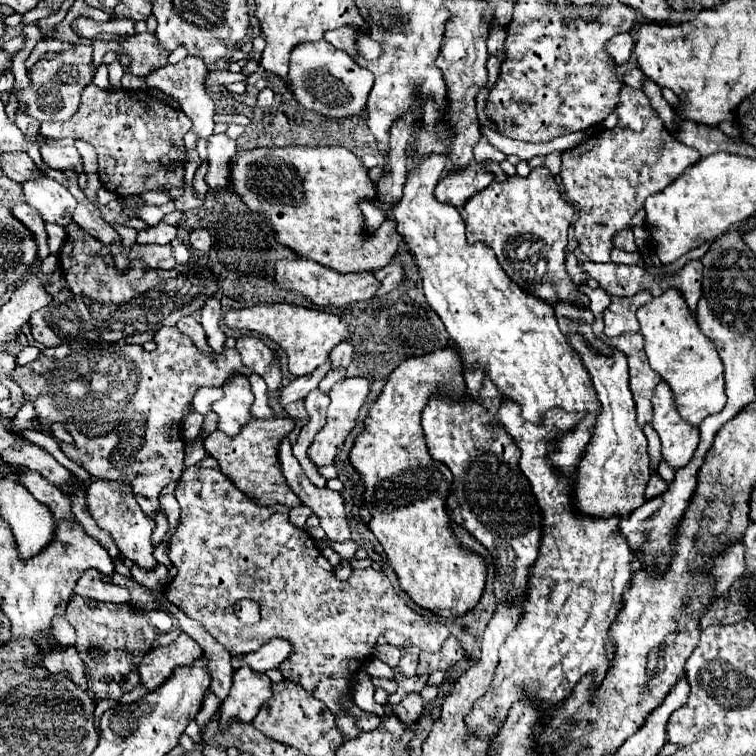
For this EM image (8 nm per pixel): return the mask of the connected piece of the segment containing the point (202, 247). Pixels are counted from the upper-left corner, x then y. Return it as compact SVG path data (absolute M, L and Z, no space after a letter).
M205 229L191 231L191 247L201 253L209 253L211 249L211 235Z

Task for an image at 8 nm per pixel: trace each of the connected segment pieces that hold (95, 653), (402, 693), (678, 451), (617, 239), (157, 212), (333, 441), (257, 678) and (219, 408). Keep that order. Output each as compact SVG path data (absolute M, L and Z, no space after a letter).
M71 597L65 619L75 627L75 649L87 665L85 673L89 677L89 693L97 701L119 699L123 693L139 685L137 667L141 659L155 647L157 639L155 627L149 625L145 617L135 615L129 604L103 603L85 597Z
M395 667L395 673L397 673L397 691L389 695L387 705L397 705L409 693L421 693L421 689L427 685L427 677L405 677L397 667Z
M665 383L657 385L651 403L653 403L653 429L657 431L663 445L661 449L663 461L677 471L691 461L699 445L699 431L689 429L685 421L677 417L677 411L673 409L673 395L669 393Z
M623 229L619 233L613 235L613 245L621 251L635 251L635 239L633 239L633 231L631 229Z
M173 201L167 203L167 205L161 205L161 207L155 207L155 205L139 205L139 207L137 207L137 217L139 217L141 221L145 221L149 227L155 227L155 225L159 225L159 223L163 221L163 217L165 217L167 213L171 213L171 211L175 211Z
M349 377L349 379L341 379L339 383L335 383L333 389L329 391L331 405L329 405L329 409L327 409L327 423L325 423L325 427L315 435L315 441L311 443L309 453L307 453L307 457L309 457L317 467L323 467L323 465L331 465L331 463L333 463L337 451L343 447L345 437L347 437L349 431L355 427L357 413L359 413L359 409L363 407L365 397L369 395L369 387L371 387L371 381L369 381L369 379Z
M237 669L233 675L233 687L229 693L229 701L221 705L221 731L229 729L231 719L239 719L241 723L251 723L263 703L271 697L271 681L265 673L257 673L253 669Z
M245 375L233 377L227 385L223 385L223 399L213 403L213 411L219 415L219 429L225 435L237 435L241 427L245 427L251 417L253 391L249 379Z

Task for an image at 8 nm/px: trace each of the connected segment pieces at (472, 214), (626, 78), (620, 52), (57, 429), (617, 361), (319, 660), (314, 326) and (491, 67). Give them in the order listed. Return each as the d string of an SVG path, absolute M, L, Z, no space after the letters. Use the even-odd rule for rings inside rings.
M537 167L529 173L529 177L521 179L519 175L507 177L501 185L497 181L489 185L489 189L483 189L477 193L477 197L469 199L469 205L465 205L465 225L467 225L467 241L479 243L483 241L489 245L507 277L517 283L523 291L529 295L535 295L539 299L545 299L551 307L557 303L571 303L575 307L587 307L589 299L581 295L575 287L575 283L569 279L565 271L565 249L567 249L567 231L573 221L573 207L563 201L563 195L557 187L557 179L549 173L547 167Z
M631 69L631 71L627 71L623 75L623 83L629 85L629 87L633 87L633 89L641 89L643 81L645 81L645 75L639 69Z
M619 33L607 41L605 49L609 51L609 55L613 57L613 61L617 65L625 65L629 61L629 55L633 49L633 35L631 33Z
M53 423L53 425L49 425L49 431L51 431L51 435L53 435L55 439L59 439L61 443L75 443L73 437L69 435L69 431L67 431L61 423Z
M577 333L569 335L569 343L581 355L581 361L587 367L591 383L597 391L597 399L601 401L601 409L591 431L591 441L577 467L575 505L581 513L595 517L609 517L615 513L629 515L645 503L645 487L651 473L647 439L641 427L635 423L635 403L627 385L629 373L625 355L621 351L615 351L613 357L605 357L599 351L591 349L587 341Z
M185 469L181 481L177 483L175 497L181 505L181 525L171 541L169 559L179 573L169 583L165 599L179 607L187 617L197 619L197 623L201 623L233 657L257 651L271 637L287 639L293 645L293 653L287 663L279 667L283 677L301 685L309 693L321 693L321 701L329 705L331 713L337 717L337 727L341 729L345 741L359 737L361 731L355 725L357 719L349 715L341 703L341 695L351 693L353 675L363 667L363 663L369 661L369 657L373 657L377 637L395 629L421 651L437 653L443 641L451 635L445 625L407 607L385 573L375 569L355 569L347 581L339 581L333 571L321 569L315 561L319 551L313 537L289 521L289 507L257 507L253 501L247 501L245 493L237 491L237 487L219 469ZM241 599L253 599L259 603L261 621L257 625L237 627L235 603Z
M259 303L255 307L229 311L223 323L231 329L241 329L253 335L269 337L277 347L285 351L289 373L295 377L313 373L321 363L327 361L329 351L337 343L349 337L347 323L339 315L317 311L317 309L307 309L301 305L289 305L289 303Z
M490 55L487 61L487 70L488 70L488 81L485 87L488 90L493 88L493 85L499 79L499 73L501 71L501 62L495 55Z

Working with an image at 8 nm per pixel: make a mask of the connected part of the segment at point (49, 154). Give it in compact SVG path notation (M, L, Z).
M41 143L39 153L41 153L41 159L47 167L53 167L53 169L75 167L77 173L83 173L83 161L81 161L75 147L55 147L55 145Z

